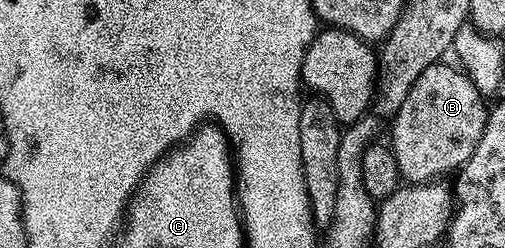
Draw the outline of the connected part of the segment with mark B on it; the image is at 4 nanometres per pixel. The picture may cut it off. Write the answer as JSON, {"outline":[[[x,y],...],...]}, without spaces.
{"outline":[[[445,63],[427,66],[427,70],[415,78],[415,86],[411,86],[407,98],[403,98],[403,106],[399,106],[391,120],[395,162],[399,162],[402,181],[409,184],[437,182],[444,177],[441,176],[444,172],[464,169],[489,122],[486,97],[481,95],[475,82],[471,82],[460,67]]]}

